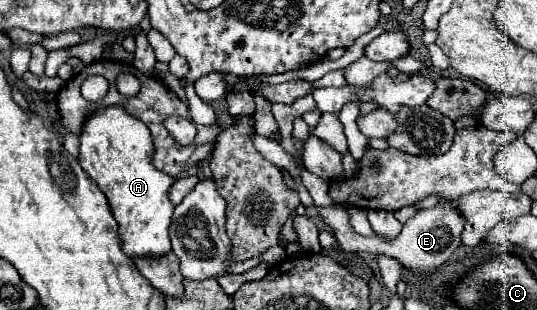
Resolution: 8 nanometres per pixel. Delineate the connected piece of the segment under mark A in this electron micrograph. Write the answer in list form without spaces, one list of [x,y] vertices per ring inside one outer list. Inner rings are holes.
[[[100,107],[82,125],[80,155],[82,169],[96,181],[108,199],[114,219],[118,221],[120,241],[126,255],[168,255],[168,227],[174,205],[168,199],[174,177],[158,171],[152,163],[154,145],[148,127],[132,117],[124,107]]]

